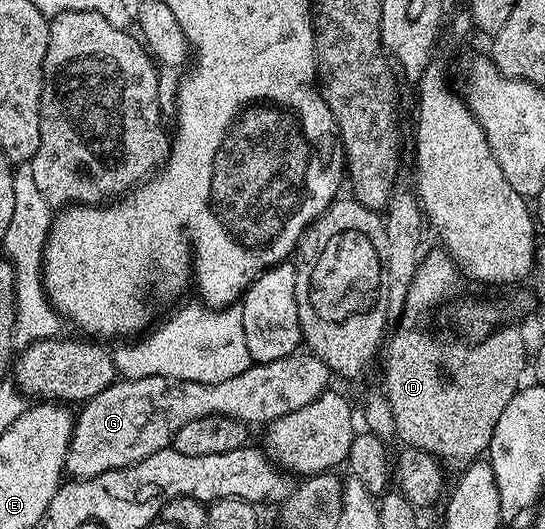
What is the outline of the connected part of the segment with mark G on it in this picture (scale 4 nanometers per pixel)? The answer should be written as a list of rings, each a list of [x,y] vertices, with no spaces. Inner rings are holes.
[[[310,353],[255,363],[245,373],[216,383],[169,377],[120,378],[78,408],[68,446],[66,474],[88,479],[133,465],[172,446],[176,433],[198,419],[224,415],[235,423],[272,423],[277,417],[285,417],[285,413],[293,413],[293,409],[301,409],[301,405],[309,405],[309,401],[328,390],[330,379],[333,379],[332,371]]]

